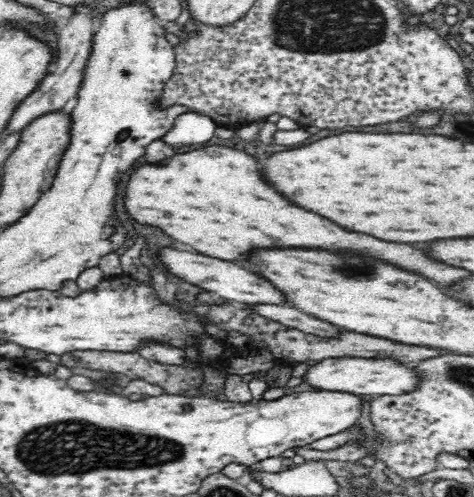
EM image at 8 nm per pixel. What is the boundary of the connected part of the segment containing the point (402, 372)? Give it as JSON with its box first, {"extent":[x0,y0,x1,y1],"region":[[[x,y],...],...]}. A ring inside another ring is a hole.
{"extent":[301,358,419,395],"region":[[[329,358],[309,365],[301,377],[315,390],[339,391],[355,395],[401,395],[417,387],[419,376],[413,366],[407,366],[391,359]]]}

